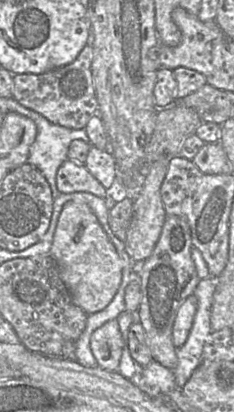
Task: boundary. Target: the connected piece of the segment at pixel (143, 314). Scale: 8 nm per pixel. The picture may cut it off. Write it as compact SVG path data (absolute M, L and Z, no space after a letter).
M167 216L165 223L163 225L160 237L154 247L154 250L151 254L151 256L145 261L145 265L142 271L142 276L141 276L141 299L140 299L140 305L139 308L137 310L137 315L138 315L138 319L139 319L139 323L142 325L144 331L145 331L145 337L146 337L146 343L151 351L153 360L156 361L157 363L161 364L162 366L174 370L178 364L177 361L177 347L173 344L173 338L172 338L172 333L173 333L173 325L177 316L177 312L179 310L179 308L181 307L181 305L184 303L184 301L192 294L194 294L195 289L197 287L197 285L199 284L199 282L202 279L207 279L208 277L204 277L201 278L198 275L197 269L196 269L196 265L192 259L192 254L191 254L191 250L192 250L192 243L191 243L191 236L190 236L190 231L189 231L189 227L186 223L186 221L184 219L181 219L178 216Z

